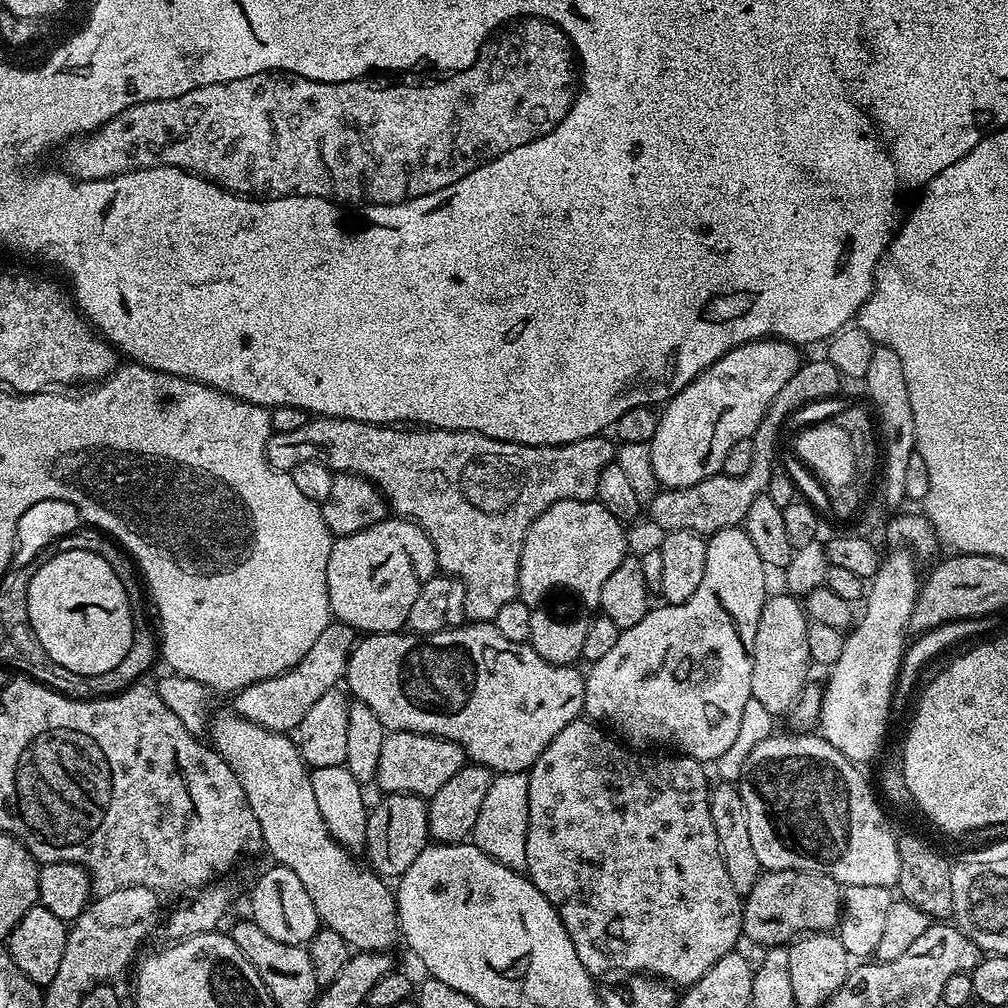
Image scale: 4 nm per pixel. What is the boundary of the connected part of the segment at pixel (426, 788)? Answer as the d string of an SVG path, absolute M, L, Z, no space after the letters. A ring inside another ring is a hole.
M388 732L382 742L382 755L378 757L378 770L376 771L375 787L381 788L384 794L414 794L431 798L438 794L438 790L445 785L458 770L462 770L466 763L464 751L454 742L437 736L427 736L417 732Z

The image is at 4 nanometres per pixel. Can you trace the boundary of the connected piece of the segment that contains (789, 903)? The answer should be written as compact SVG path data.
M778 870L770 872L761 871L758 882L754 882L747 896L743 897L744 923L743 936L753 939L762 947L778 948L787 946L793 940L807 936L813 932L831 933L839 925L840 913L842 911L842 886L834 878L830 878L821 872L803 872L802 870Z

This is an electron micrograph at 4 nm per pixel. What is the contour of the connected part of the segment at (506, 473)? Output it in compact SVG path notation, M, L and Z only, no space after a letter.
M312 418L307 424L298 426L298 430L289 432L273 432L268 437L266 454L272 468L277 468L280 472L288 472L302 462L316 460L330 468L333 473L351 472L354 476L365 476L371 484L376 485L384 494L384 499L388 501L389 509L397 517L413 520L421 530L428 533L430 542L436 551L436 562L441 573L456 577L465 588L464 615L472 622L492 622L496 615L517 599L520 587L518 586L518 566L520 565L520 555L522 554L522 542L530 530L530 526L537 520L543 512L554 502L563 500L590 500L593 499L598 490L598 478L602 478L602 470L613 463L614 444L611 439L607 440L607 435L591 436L582 438L578 442L569 444L559 444L558 446L522 446L514 442L502 442L494 438L486 438L477 432L451 432L445 428L430 428L427 430L405 430L400 426L385 426L383 424L363 424L357 420L333 420L331 418Z

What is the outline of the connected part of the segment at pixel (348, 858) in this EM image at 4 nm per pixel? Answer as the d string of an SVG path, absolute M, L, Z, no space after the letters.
M232 710L218 713L210 722L211 747L234 770L238 782L242 782L246 802L250 802L258 826L262 826L266 852L276 859L273 861L279 867L294 870L306 894L310 894L323 927L342 934L349 949L356 952L387 953L400 936L393 889L387 888L384 885L387 883L371 867L360 865L352 857L355 855L326 830L310 786L310 769L300 757L297 741L291 735L259 728Z

